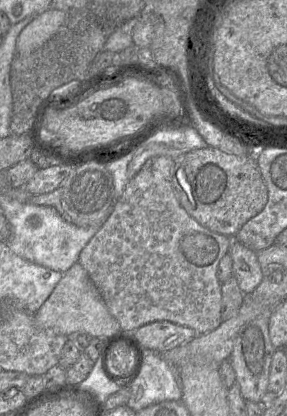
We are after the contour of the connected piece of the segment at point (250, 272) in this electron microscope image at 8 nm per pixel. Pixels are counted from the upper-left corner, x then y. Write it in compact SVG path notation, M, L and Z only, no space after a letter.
M233 240L228 254L232 260L233 276L244 294L251 294L261 283L263 273L254 250Z

